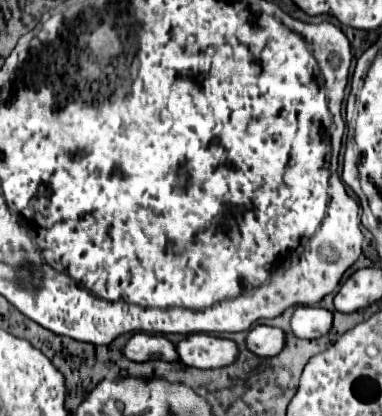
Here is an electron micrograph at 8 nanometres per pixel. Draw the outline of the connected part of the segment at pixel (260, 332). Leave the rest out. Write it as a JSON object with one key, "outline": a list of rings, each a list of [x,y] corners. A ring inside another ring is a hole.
{"outline":[[[256,326],[254,330],[248,332],[246,344],[256,356],[266,356],[272,358],[276,356],[286,342],[286,334],[280,328],[272,326]]]}

